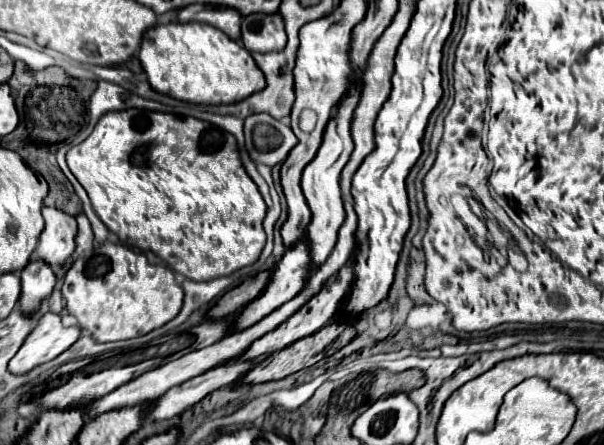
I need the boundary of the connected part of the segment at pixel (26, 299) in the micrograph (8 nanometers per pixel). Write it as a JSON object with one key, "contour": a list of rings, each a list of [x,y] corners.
{"contour":[[[40,260],[30,262],[22,270],[22,294],[18,300],[18,308],[24,316],[30,316],[42,308],[42,302],[52,294],[56,284],[56,276],[48,264],[40,264]]]}

